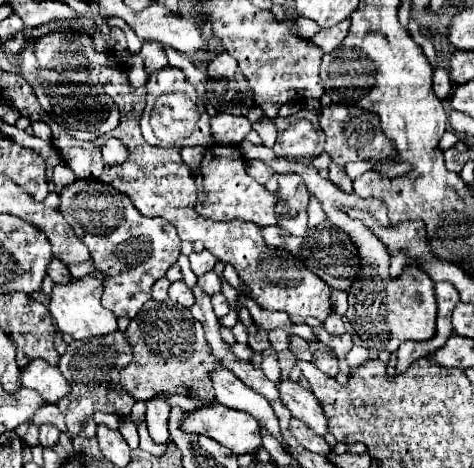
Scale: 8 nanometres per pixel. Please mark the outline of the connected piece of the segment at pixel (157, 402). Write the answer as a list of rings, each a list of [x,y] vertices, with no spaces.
[[[152,398],[146,402],[146,406],[148,406],[146,424],[148,424],[150,438],[156,444],[168,444],[168,440],[170,440],[170,432],[168,432],[170,406],[162,398]]]

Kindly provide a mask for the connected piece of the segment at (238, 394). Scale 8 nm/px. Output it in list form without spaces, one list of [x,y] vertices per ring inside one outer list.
[[[226,368],[216,370],[212,374],[212,382],[214,382],[216,400],[220,404],[248,412],[250,416],[254,416],[254,420],[258,420],[258,426],[266,434],[270,434],[274,440],[284,444],[278,418],[276,418],[272,406],[270,406],[270,402],[264,396],[260,396],[258,392],[248,388],[234,372],[230,372]]]

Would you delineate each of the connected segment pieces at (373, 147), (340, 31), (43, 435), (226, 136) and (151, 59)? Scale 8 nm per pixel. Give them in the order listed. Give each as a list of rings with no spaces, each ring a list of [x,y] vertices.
[[[330,104],[320,112],[320,128],[326,134],[326,152],[340,166],[358,160],[372,160],[372,162],[386,160],[396,154],[394,144],[382,134],[380,122],[376,116],[372,116],[372,112],[352,106],[342,106],[342,104]]]
[[[342,20],[342,24],[336,24],[334,28],[324,28],[320,30],[316,36],[312,36],[312,42],[316,46],[320,46],[326,54],[332,52],[334,48],[340,46],[340,42],[344,40],[344,36],[348,34],[348,28],[350,28],[350,20]]]
[[[52,424],[40,426],[40,444],[46,446],[46,448],[54,448],[56,442],[58,442],[58,434],[60,434],[60,430]]]
[[[220,112],[214,118],[210,118],[210,128],[216,144],[230,144],[230,146],[240,144],[246,138],[246,134],[252,130],[248,118],[232,116],[226,112]]]
[[[144,42],[142,50],[140,50],[140,58],[144,60],[146,72],[156,72],[156,70],[168,66],[166,52],[158,42]]]

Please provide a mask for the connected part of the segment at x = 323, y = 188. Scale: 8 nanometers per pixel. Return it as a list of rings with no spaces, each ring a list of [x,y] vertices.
[[[282,158],[270,160],[268,166],[276,174],[300,174],[304,178],[310,196],[318,198],[318,202],[322,204],[326,220],[336,228],[344,228],[350,240],[354,240],[358,256],[362,256],[362,272],[358,274],[358,280],[354,280],[354,284],[350,286],[346,318],[352,324],[354,332],[362,338],[362,344],[374,350],[396,352],[404,340],[416,340],[416,342],[430,340],[430,336],[434,336],[434,324],[436,324],[436,298],[434,298],[434,282],[430,280],[430,276],[420,268],[406,266],[398,278],[392,278],[388,272],[390,250],[384,244],[380,244],[380,240],[370,232],[370,228],[366,228],[360,220],[354,220],[346,216],[344,210],[340,210],[340,208],[362,208],[368,210],[378,222],[388,222],[384,202],[376,198],[360,200],[356,194],[342,192],[328,178],[322,178],[314,166],[304,166],[304,172],[296,172],[292,168],[292,162]]]

